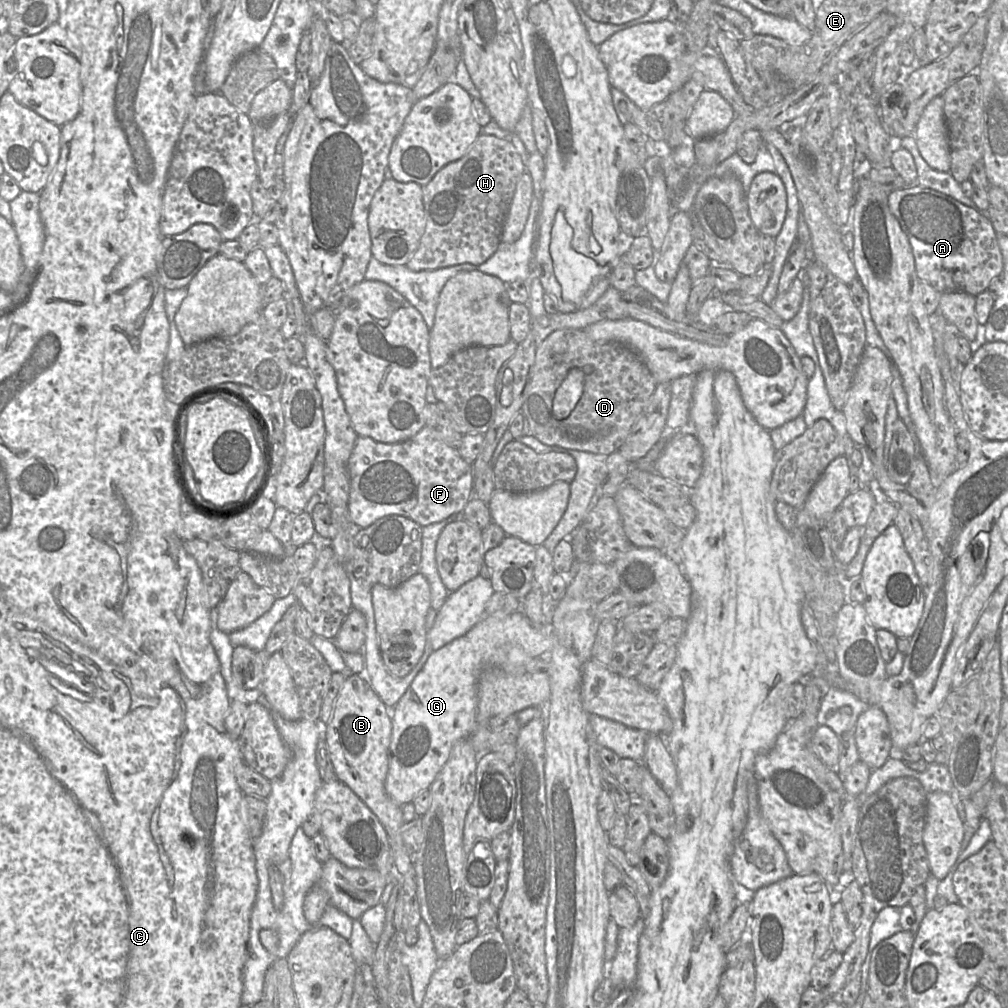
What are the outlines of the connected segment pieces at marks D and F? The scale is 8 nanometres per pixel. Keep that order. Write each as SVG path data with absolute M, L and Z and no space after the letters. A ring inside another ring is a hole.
M556 330L537 346L535 361L529 371L523 392L520 412L529 423L530 434L541 443L607 456L618 451L623 444L634 423L647 406L656 385L649 369L633 350L615 342L595 342L584 330ZM573 368L580 368L584 373L582 395L567 418L556 419L553 415L554 395Z
M424 426L412 438L393 444L358 436L347 469L348 514L360 528L389 515L407 517L424 527L462 513L474 495L472 464L461 457L458 448L450 447L433 427Z

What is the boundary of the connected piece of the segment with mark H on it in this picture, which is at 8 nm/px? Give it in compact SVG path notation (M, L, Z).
M481 133L462 158L445 165L422 186L426 226L407 268L412 271L434 270L464 263L480 265L487 261L501 243L503 221L517 181L525 171L525 163L511 141Z

